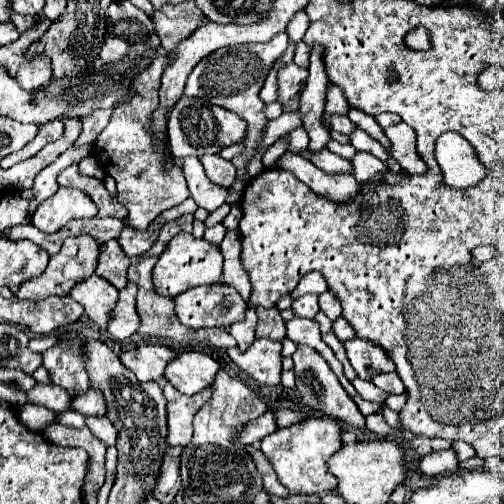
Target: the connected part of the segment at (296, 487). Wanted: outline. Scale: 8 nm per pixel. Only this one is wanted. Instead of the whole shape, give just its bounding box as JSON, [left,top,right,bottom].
[261,418,341,494]

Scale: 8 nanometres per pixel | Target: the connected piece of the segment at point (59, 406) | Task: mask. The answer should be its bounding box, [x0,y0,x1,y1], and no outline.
[27,384,71,412]

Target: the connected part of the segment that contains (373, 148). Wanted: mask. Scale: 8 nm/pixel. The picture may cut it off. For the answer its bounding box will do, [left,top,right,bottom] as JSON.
[349,128,389,162]

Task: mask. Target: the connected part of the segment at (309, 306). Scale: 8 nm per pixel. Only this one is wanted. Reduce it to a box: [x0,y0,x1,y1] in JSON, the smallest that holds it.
[293,294,319,318]

